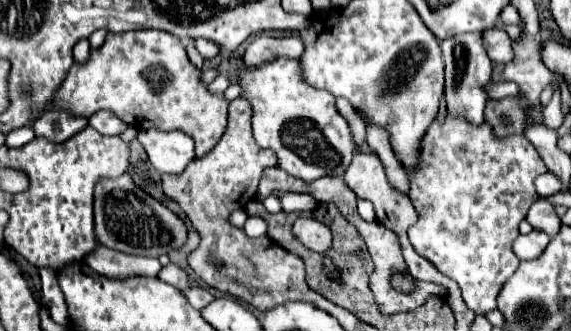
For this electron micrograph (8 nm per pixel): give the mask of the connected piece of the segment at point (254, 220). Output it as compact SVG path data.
M249 217L243 227L247 237L263 237L267 231L267 223L261 217Z

